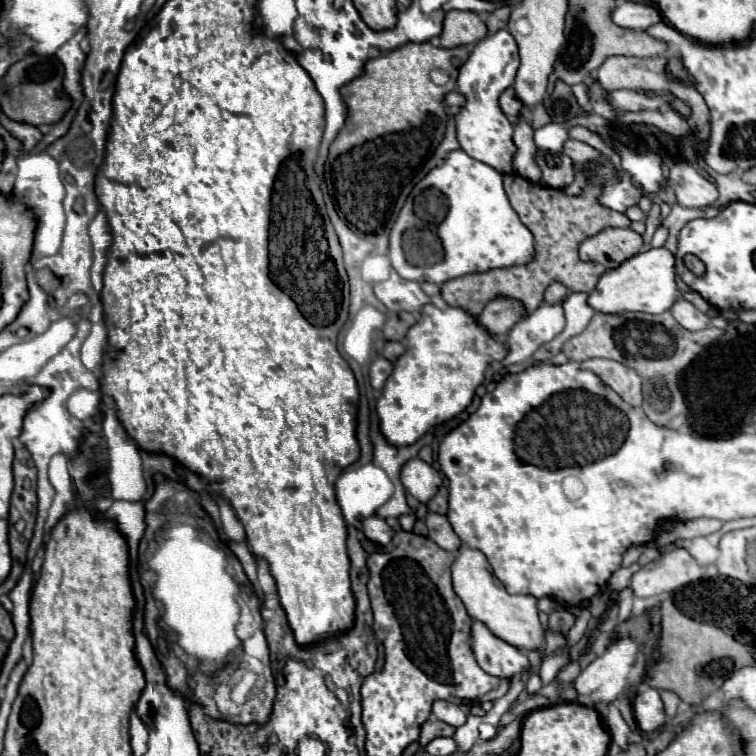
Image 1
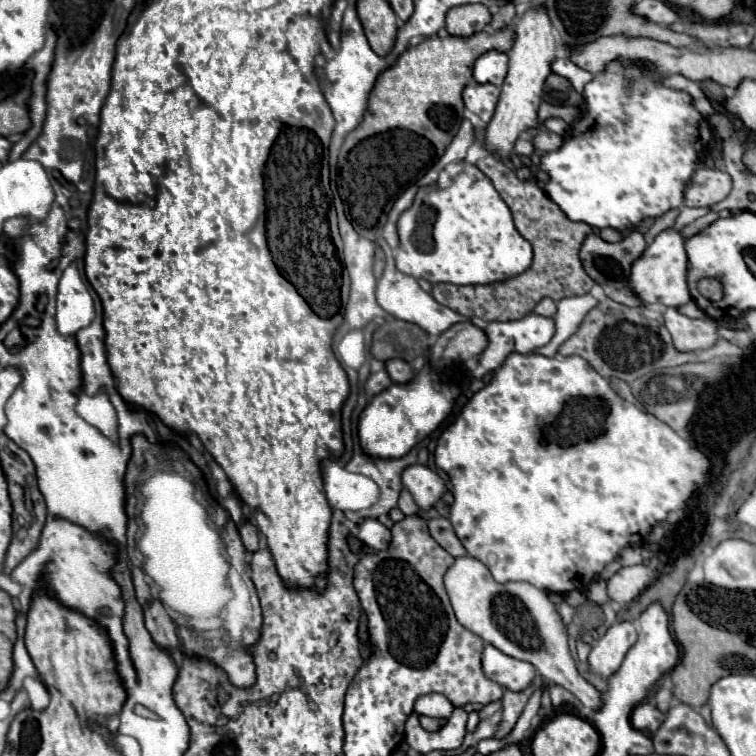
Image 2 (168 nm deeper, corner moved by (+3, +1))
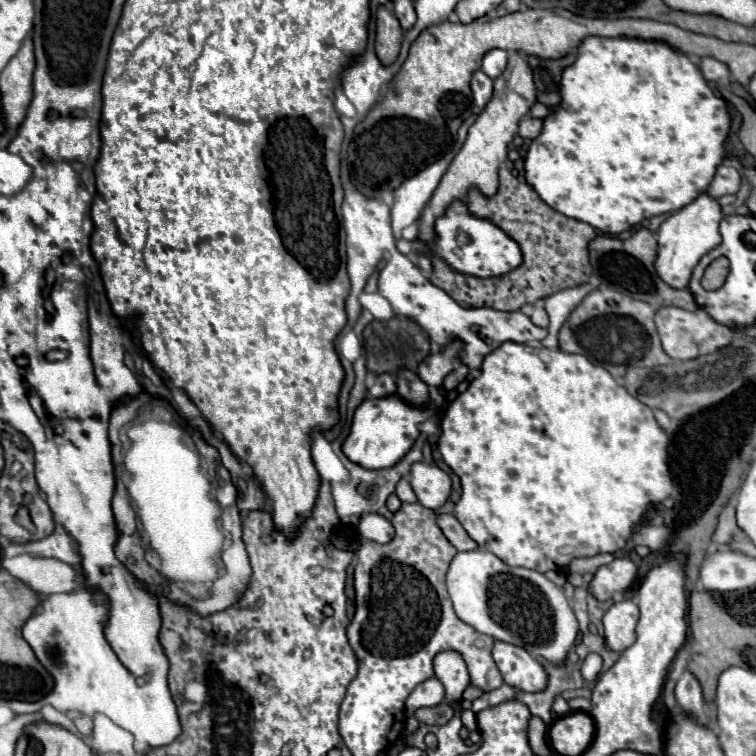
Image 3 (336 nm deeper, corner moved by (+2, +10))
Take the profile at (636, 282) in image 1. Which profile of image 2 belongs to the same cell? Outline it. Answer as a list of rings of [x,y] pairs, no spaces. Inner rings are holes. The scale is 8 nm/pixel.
[[[667,229],[655,237],[651,245],[643,251],[639,259],[631,265],[629,275],[629,289],[643,301],[643,303],[661,303],[667,307],[681,307],[691,301],[687,289],[687,255],[683,247],[683,239],[677,231]]]

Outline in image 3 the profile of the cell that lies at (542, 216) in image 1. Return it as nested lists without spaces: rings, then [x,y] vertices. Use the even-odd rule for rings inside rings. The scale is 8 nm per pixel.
[[[506,166],[500,168],[500,186],[498,192],[490,198],[482,196],[476,189],[470,190],[466,198],[468,212],[476,218],[492,220],[500,230],[504,230],[522,250],[522,264],[512,272],[496,278],[478,278],[452,270],[442,258],[428,254],[432,260],[432,276],[430,282],[442,288],[452,300],[456,300],[462,308],[496,308],[496,310],[520,310],[524,304],[544,300],[564,288],[586,284],[592,266],[588,260],[588,244],[594,240],[594,228],[586,222],[568,218],[548,204],[544,204],[538,194],[526,184],[510,174]]]

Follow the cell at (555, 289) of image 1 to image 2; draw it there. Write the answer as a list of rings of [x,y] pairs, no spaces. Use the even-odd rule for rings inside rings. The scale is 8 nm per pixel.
[[[543,297],[543,301],[539,301],[539,305],[535,307],[535,313],[545,315],[545,317],[553,317],[555,315],[555,301],[549,297]]]

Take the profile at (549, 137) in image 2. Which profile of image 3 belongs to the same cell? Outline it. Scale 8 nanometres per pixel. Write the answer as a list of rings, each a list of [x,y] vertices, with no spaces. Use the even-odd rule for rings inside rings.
[[[524,116],[524,118],[520,120],[520,130],[518,130],[518,134],[520,134],[522,138],[536,138],[536,136],[540,134],[540,128],[542,128],[542,120],[536,120],[536,118],[532,118],[532,116]]]

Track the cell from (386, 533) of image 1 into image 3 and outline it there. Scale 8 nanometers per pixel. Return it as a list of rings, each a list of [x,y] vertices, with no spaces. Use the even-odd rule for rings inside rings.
[[[364,514],[364,516],[360,516],[358,530],[360,530],[360,534],[364,538],[368,538],[372,542],[378,542],[378,544],[386,544],[394,536],[392,524],[380,514]]]

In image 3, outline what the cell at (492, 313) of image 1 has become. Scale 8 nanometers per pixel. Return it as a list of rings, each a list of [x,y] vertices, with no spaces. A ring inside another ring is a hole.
[[[452,342],[450,346],[442,348],[442,352],[426,356],[422,360],[422,364],[418,366],[420,380],[424,380],[428,386],[438,388],[442,384],[442,380],[446,378],[446,374],[450,374],[454,370],[454,364],[458,360],[460,348],[462,348],[460,342]]]

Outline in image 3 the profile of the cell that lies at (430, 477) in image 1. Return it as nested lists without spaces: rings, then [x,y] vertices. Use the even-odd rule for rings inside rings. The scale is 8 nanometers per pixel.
[[[416,462],[410,470],[410,476],[412,476],[410,484],[418,496],[418,502],[424,508],[438,510],[448,500],[452,482],[450,482],[450,476],[444,470],[440,470],[438,466]]]

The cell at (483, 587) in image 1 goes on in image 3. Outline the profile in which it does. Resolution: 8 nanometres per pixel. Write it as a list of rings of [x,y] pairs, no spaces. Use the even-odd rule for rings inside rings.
[[[488,550],[458,552],[448,568],[448,594],[456,616],[478,632],[542,656],[548,662],[562,664],[578,634],[578,620],[564,596],[564,590],[544,574],[528,568],[504,564]]]

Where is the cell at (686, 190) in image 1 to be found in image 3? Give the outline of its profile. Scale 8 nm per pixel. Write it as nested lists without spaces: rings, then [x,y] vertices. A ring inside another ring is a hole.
[[[720,164],[716,170],[716,176],[706,192],[712,194],[714,198],[720,198],[724,194],[736,194],[740,190],[740,184],[742,184],[740,172],[730,164]]]

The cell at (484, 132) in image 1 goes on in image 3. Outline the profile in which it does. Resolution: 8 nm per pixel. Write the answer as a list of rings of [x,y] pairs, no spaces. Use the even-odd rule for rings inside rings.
[[[490,50],[482,60],[482,72],[490,78],[498,78],[508,64],[508,52],[506,50]]]

